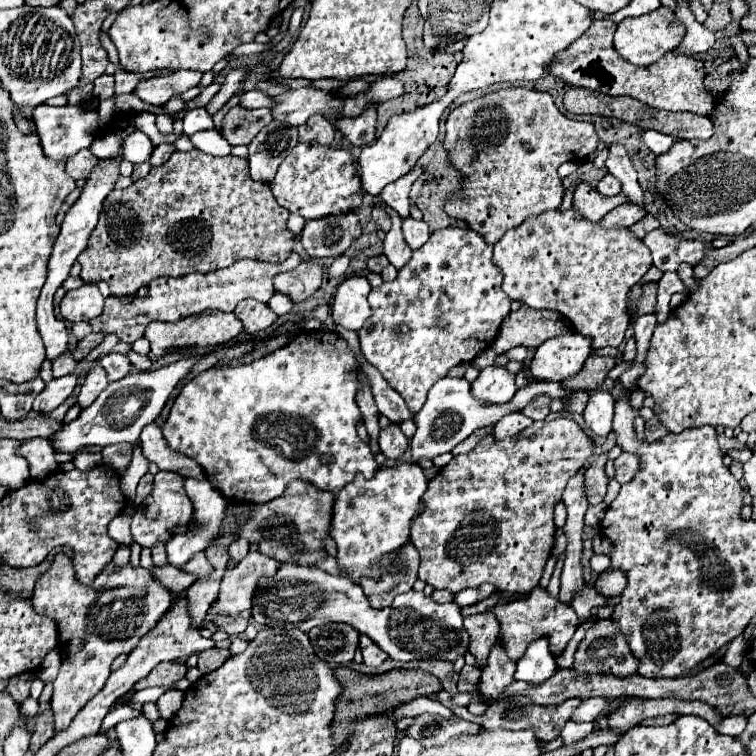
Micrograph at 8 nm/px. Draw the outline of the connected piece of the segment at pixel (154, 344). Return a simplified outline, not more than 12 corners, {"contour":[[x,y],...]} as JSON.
{"contour":[[209,312],[175,324],[151,322],[153,356],[177,348],[213,348],[235,340],[235,314]]}

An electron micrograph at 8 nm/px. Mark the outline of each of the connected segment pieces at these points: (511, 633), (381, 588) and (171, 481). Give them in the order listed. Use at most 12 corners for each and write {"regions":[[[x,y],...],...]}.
{"regions":[[[525,600],[501,602],[493,614],[509,658],[539,638],[559,656],[579,618],[559,602],[547,616],[525,612]],[[411,542],[379,560],[377,580],[359,584],[383,608],[417,580],[419,552]],[[157,472],[131,520],[139,546],[169,542],[189,524],[183,476]]]}

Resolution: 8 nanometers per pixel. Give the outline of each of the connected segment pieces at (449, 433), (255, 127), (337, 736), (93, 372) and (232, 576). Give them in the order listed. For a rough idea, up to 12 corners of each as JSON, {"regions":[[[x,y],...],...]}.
{"regions":[[[441,378],[415,414],[411,462],[451,452],[475,430],[521,412],[559,382],[531,380],[505,404],[471,398],[465,378]],[[231,108],[223,118],[229,144],[251,144],[271,110]],[[347,668],[331,722],[333,744],[347,726],[441,690],[423,670],[365,676]],[[99,362],[87,372],[77,402],[87,408],[107,388]],[[249,552],[227,570],[219,598],[205,622],[217,614],[251,610],[261,578],[273,578],[277,562]]]}

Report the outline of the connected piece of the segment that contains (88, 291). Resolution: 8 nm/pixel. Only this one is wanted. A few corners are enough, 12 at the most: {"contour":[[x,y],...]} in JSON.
{"contour":[[95,284],[69,290],[59,304],[69,322],[93,320],[103,312]]}

